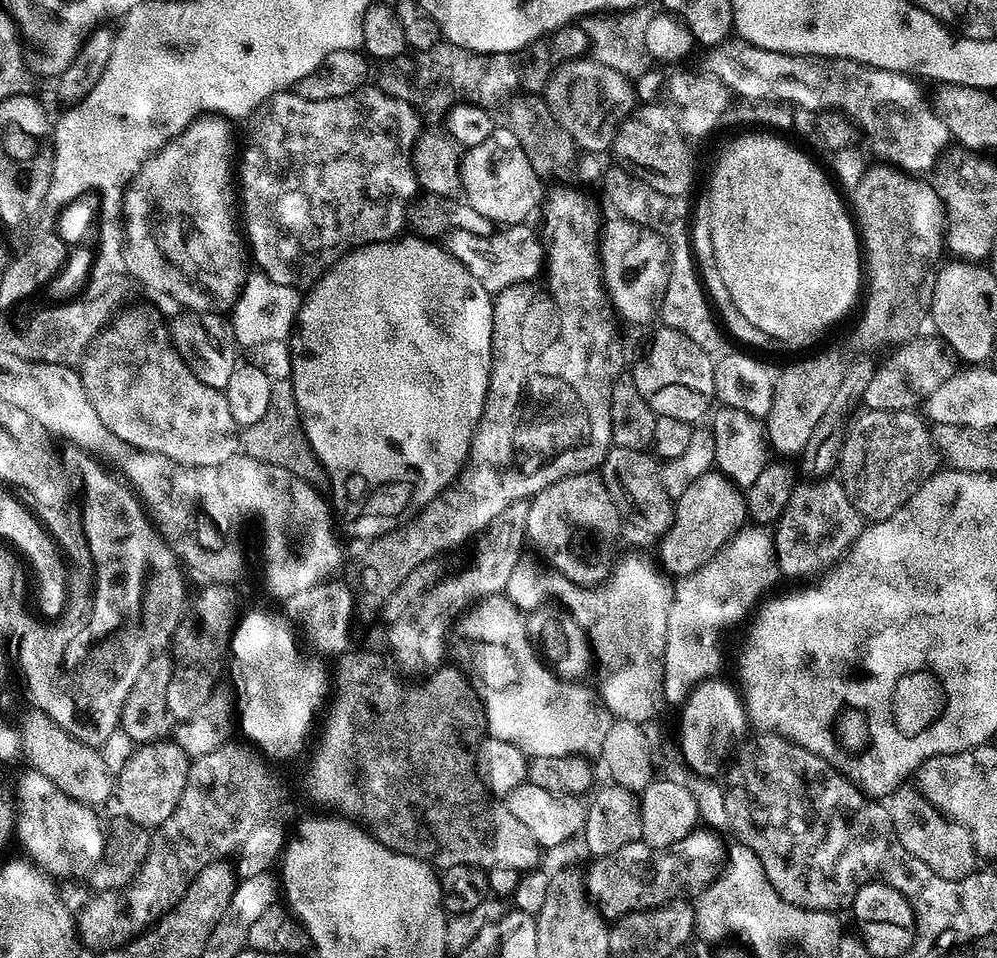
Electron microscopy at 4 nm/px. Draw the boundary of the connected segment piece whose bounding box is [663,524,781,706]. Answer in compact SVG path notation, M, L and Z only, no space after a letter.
M746 524L730 543L710 558L710 562L698 571L675 579L674 598L668 609L663 664L663 692L667 705L683 705L691 689L715 673L713 671L720 664L716 630L740 621L745 615L746 618L766 594L764 592L780 577L775 537L761 525Z

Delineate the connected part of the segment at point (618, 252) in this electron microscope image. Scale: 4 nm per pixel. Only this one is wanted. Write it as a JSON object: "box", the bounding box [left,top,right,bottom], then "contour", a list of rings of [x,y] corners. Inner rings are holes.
{"box":[600,219,670,324],"contour":[[[611,219],[603,221],[600,233],[600,267],[609,301],[615,315],[621,321],[624,319],[632,324],[648,324],[651,320],[657,319],[660,299],[666,290],[670,267],[669,241],[663,240],[659,234],[651,232],[649,228],[639,228],[636,224],[631,224],[629,220]]]}

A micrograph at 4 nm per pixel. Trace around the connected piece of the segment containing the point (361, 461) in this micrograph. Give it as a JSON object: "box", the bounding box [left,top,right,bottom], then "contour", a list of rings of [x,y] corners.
{"box":[290,238,493,542],"contour":[[[423,238],[383,240],[354,248],[332,265],[315,284],[307,289],[296,315],[296,327],[290,337],[292,374],[290,387],[300,415],[300,425],[314,454],[324,467],[327,483],[332,483],[330,504],[344,523],[344,532],[356,540],[371,542],[411,520],[448,487],[464,469],[472,445],[472,436],[482,418],[492,369],[492,301],[493,297],[472,274],[444,251],[439,243]]]}

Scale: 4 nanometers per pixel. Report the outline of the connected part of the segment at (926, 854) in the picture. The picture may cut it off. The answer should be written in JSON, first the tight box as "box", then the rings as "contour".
{"box":[886,788,978,880],"contour":[[[895,788],[886,798],[886,804],[886,820],[895,843],[917,864],[925,864],[933,876],[946,880],[960,880],[963,876],[971,874],[977,865],[975,862],[978,862],[976,854],[972,851],[972,841],[955,824],[936,812],[928,799],[920,793],[919,788]]]}

